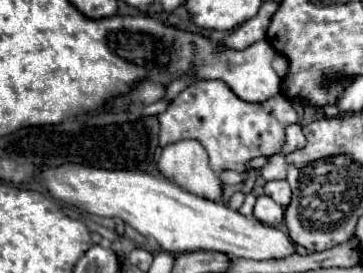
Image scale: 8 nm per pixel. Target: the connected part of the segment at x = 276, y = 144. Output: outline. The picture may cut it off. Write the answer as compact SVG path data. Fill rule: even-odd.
M197 81L181 91L157 119L161 123L161 147L181 139L197 139L205 147L215 173L225 169L243 173L251 159L259 155L271 157L283 149L285 129L291 123L297 123L297 113L281 95L275 95L265 103L245 103L223 81Z

